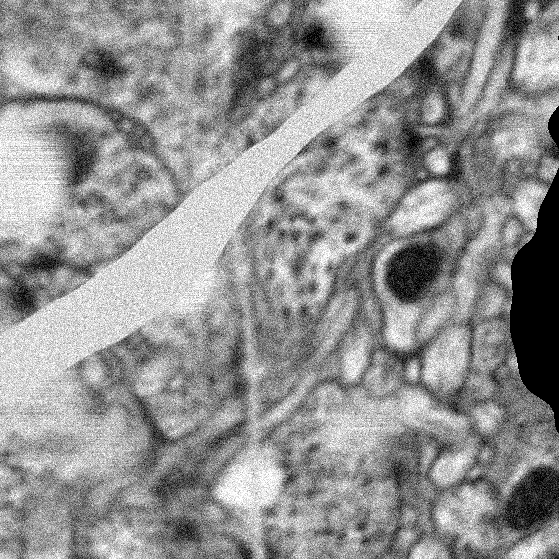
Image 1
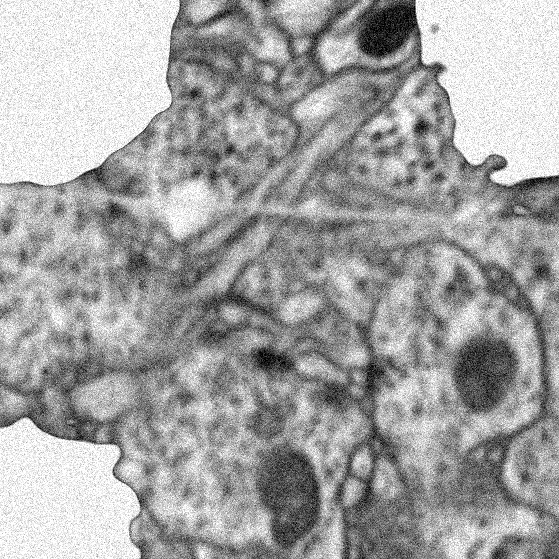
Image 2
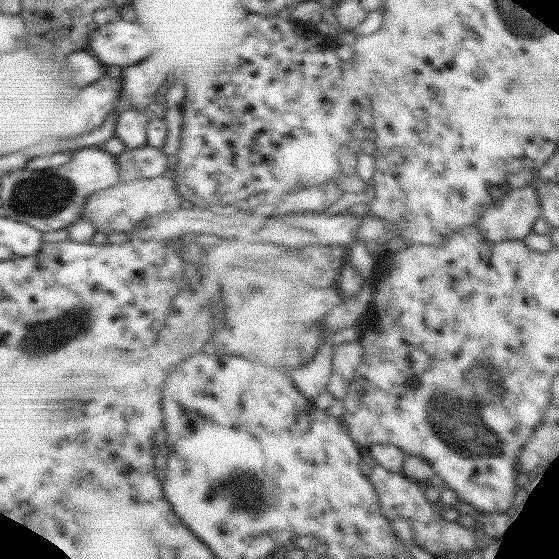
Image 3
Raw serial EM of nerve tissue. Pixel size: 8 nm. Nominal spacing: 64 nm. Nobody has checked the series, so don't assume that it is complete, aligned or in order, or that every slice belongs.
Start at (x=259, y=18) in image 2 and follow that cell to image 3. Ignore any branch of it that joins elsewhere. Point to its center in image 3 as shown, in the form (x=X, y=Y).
(x=131, y=127)

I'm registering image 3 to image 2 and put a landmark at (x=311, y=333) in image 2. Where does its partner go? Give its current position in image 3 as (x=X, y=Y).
(x=323, y=335)

